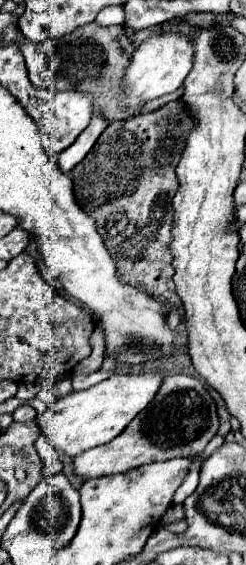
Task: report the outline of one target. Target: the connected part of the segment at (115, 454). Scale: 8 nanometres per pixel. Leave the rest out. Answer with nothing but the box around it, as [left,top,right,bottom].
[73,374,219,478]

